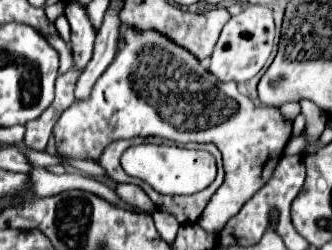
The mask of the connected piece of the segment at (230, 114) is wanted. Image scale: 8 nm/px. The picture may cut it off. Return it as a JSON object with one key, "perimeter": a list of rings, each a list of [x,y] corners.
{"perimeter":[[[129,26],[123,34],[123,44],[119,44],[115,60],[109,64],[109,68],[99,76],[95,82],[89,98],[75,100],[57,120],[55,124],[55,146],[57,154],[67,160],[99,160],[101,152],[115,140],[127,140],[127,138],[149,138],[159,136],[165,140],[171,140],[179,146],[185,146],[189,142],[199,144],[215,144],[219,152],[223,154],[223,168],[225,168],[225,180],[219,186],[219,190],[213,194],[211,202],[207,204],[205,212],[199,218],[199,226],[207,232],[219,234],[219,230],[227,224],[229,218],[233,218],[243,204],[259,192],[273,176],[273,170],[281,158],[281,152],[285,150],[291,132],[293,122],[287,120],[279,108],[265,106],[265,104],[253,104],[249,96],[241,94],[235,82],[221,82],[211,72],[207,72],[199,60],[169,40],[165,34],[157,30],[137,30],[135,26]]]}

